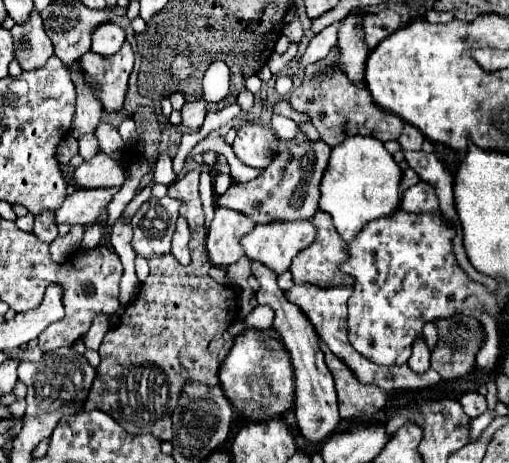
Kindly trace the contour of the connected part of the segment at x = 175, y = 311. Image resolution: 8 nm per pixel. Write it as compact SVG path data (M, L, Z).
M199 170L187 172L169 186L169 196L183 200L179 212L191 228L191 264L181 266L173 254L149 258L149 276L141 284L137 298L127 306L119 324L111 328L101 346L99 380L85 400L83 410L103 410L115 418L129 434L153 434L171 440L171 414L177 408L181 388L189 382L219 384L217 354L223 348L223 332L237 318L237 290L217 284L209 276L209 256L205 252L205 214L199 196Z

